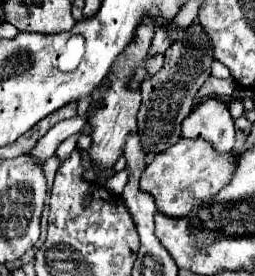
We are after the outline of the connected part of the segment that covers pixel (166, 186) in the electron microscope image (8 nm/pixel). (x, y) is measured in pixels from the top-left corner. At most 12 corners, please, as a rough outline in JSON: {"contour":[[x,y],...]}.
{"contour":[[181,138],[141,176],[159,212],[187,216],[229,184],[239,156]]}

